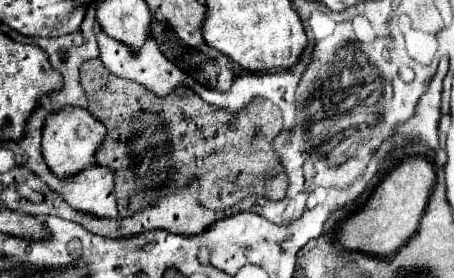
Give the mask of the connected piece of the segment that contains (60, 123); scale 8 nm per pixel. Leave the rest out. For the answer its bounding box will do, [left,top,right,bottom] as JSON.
[42,106,104,176]

